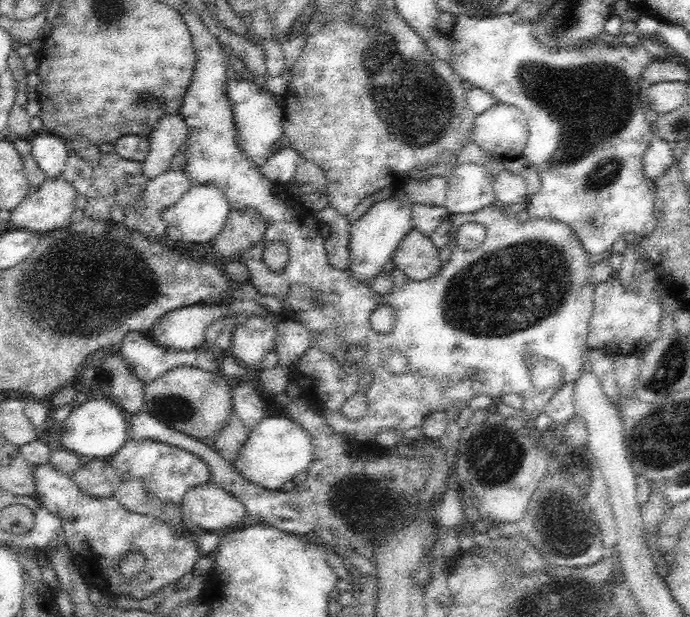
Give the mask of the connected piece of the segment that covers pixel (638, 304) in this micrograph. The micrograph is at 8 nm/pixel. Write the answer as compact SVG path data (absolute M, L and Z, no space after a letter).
M652 267L646 268L639 276L633 276L630 284L623 284L614 272L608 280L595 284L593 292L593 314L589 322L587 334L587 348L603 350L606 354L615 358L617 355L638 354L641 356L644 348L659 337L659 328L662 316L664 316L663 290L656 286L660 284L656 272Z

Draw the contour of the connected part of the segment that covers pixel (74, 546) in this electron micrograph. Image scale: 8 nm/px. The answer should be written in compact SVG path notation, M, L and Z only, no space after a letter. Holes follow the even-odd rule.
M36 439L19 449L22 456L35 466L34 498L42 502L51 514L60 518L62 536L72 553L74 566L84 581L94 582L88 586L96 586L110 601L122 596L140 600L164 586L176 585L185 574L194 571L194 565L202 553L196 536L192 536L185 527L179 529L151 515L132 513L114 497L95 498L85 494L76 485L72 475L64 474L52 466L49 462L52 451L44 441ZM130 552L142 554L146 565L134 580L125 580L119 570L119 563Z

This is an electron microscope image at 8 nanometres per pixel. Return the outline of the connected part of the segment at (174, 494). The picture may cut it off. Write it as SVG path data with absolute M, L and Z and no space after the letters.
M148 439L128 440L119 448L116 454L106 458L120 478L123 475L132 475L144 482L148 491L161 500L166 500L175 506L179 506L192 486L208 483L211 479L208 463L204 463L192 452L172 446L165 442L151 441Z

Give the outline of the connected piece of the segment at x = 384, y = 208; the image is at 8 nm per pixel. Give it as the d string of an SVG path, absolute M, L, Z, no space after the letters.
M392 195L374 203L364 215L350 224L348 269L351 278L369 283L384 270L384 264L393 260L402 239L413 229L411 208L412 204L405 196Z

